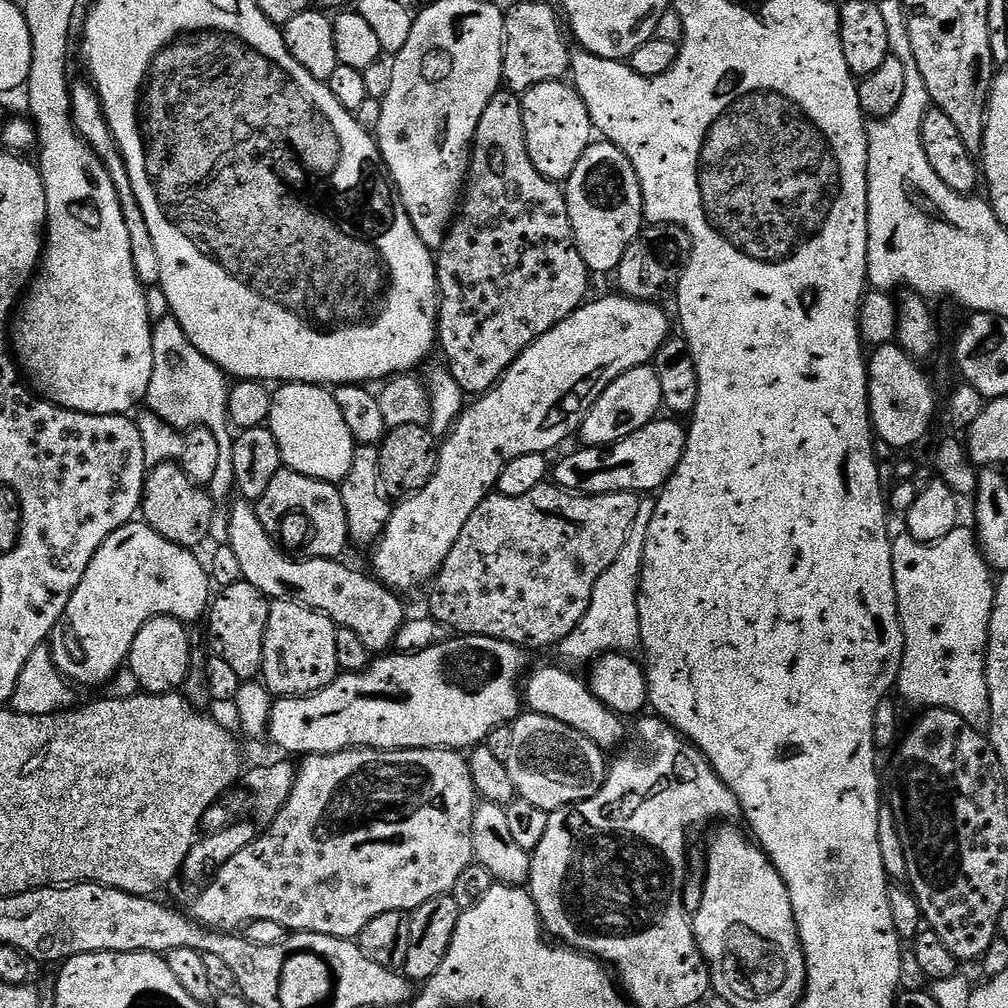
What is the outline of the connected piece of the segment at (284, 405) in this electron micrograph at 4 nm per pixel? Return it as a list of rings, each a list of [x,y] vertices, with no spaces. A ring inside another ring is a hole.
[[[284,382],[272,392],[270,427],[287,467],[310,478],[339,482],[350,470],[357,450],[356,439],[350,434],[338,410],[335,395],[319,384]]]

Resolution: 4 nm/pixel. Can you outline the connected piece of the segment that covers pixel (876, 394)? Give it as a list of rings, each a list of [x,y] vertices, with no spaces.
[[[882,344],[871,353],[868,366],[868,411],[872,426],[877,437],[880,436],[892,448],[908,448],[916,444],[928,432],[932,419],[936,416],[936,392],[923,372],[921,365],[913,360],[908,353],[900,349],[899,344]]]

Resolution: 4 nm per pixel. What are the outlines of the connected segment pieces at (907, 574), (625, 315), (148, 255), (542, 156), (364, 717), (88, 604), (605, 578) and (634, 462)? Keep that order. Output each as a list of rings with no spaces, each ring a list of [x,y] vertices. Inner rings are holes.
[[[958,526],[946,538],[933,544],[918,542],[913,536],[901,534],[892,540],[892,565],[900,625],[904,631],[904,657],[896,679],[895,691],[901,692],[921,709],[954,710],[974,730],[987,733],[992,727],[990,690],[986,682],[986,654],[990,614],[994,610],[996,580],[979,547],[978,537],[971,527]]]
[[[615,294],[616,296],[604,296],[601,300],[589,299],[587,302],[576,308],[562,322],[558,322],[558,326],[554,326],[546,334],[542,334],[542,338],[534,341],[524,353],[520,355],[516,361],[507,368],[500,377],[499,382],[494,385],[489,392],[483,393],[479,398],[467,405],[460,417],[456,419],[455,424],[448,431],[447,436],[443,437],[442,443],[439,445],[436,454],[436,472],[430,478],[430,482],[426,482],[424,488],[420,488],[417,492],[405,495],[404,500],[399,505],[393,507],[390,514],[390,520],[386,522],[386,528],[381,534],[379,540],[376,541],[372,552],[372,568],[377,580],[387,586],[387,588],[395,590],[397,593],[405,594],[411,588],[416,588],[420,583],[431,581],[444,565],[445,558],[450,554],[450,550],[454,546],[454,542],[458,542],[458,534],[462,534],[462,526],[466,526],[466,522],[470,518],[470,514],[474,514],[474,510],[480,503],[486,499],[495,489],[498,478],[502,474],[504,466],[510,463],[514,458],[522,458],[522,454],[530,454],[531,452],[551,453],[551,448],[556,448],[568,435],[575,433],[579,429],[580,424],[584,421],[584,415],[590,410],[590,406],[594,406],[596,399],[602,394],[602,390],[606,390],[606,386],[610,386],[610,382],[614,382],[614,378],[618,378],[622,374],[626,374],[626,370],[634,370],[651,365],[656,359],[656,351],[662,347],[670,338],[668,332],[668,316],[659,307],[659,303],[651,300],[631,300],[629,296],[623,294]]]
[[[73,79],[68,90],[72,107],[72,124],[76,127],[76,132],[80,137],[98,154],[98,158],[102,158],[110,178],[114,178],[114,190],[118,190],[122,214],[126,218],[126,230],[130,230],[134,270],[138,274],[138,278],[146,286],[159,285],[162,278],[162,261],[158,259],[158,249],[154,246],[154,238],[150,238],[150,226],[146,226],[146,214],[142,214],[142,206],[138,206],[134,186],[130,186],[130,174],[126,170],[126,162],[122,158],[120,147],[116,144],[114,134],[108,125],[100,95],[96,93],[95,87],[87,79],[84,80]]]
[[[564,80],[542,82],[523,93],[524,137],[530,162],[547,180],[567,182],[578,166],[578,158],[594,142],[592,119],[586,110],[586,102],[576,93],[575,87]]]
[[[463,634],[453,635],[418,654],[384,654],[373,659],[363,672],[337,675],[334,683],[320,692],[277,699],[269,714],[267,735],[284,751],[281,753],[297,752],[300,758],[325,756],[348,748],[471,750],[485,743],[493,728],[505,727],[521,715],[522,677],[528,664],[524,656],[525,649],[505,640]]]
[[[133,522],[114,530],[94,554],[82,582],[72,592],[64,611],[64,618],[56,624],[50,637],[52,657],[58,670],[69,681],[77,680],[88,688],[107,685],[128,663],[130,646],[138,638],[138,630],[159,616],[173,616],[175,620],[189,622],[205,615],[214,596],[214,585],[207,567],[200,565],[197,553],[183,548],[158,534],[149,524]]]
[[[646,496],[641,499],[638,513],[627,532],[626,543],[618,552],[617,558],[607,568],[606,573],[595,583],[591,594],[590,606],[583,615],[582,622],[571,631],[558,645],[558,651],[568,660],[574,662],[593,661],[607,652],[622,652],[625,654],[636,650],[640,645],[641,623],[638,622],[638,606],[640,591],[640,576],[646,535],[649,534],[650,520],[654,516],[656,499]]]
[[[672,418],[664,419],[651,420],[649,424],[642,426],[642,430],[634,430],[634,434],[622,438],[611,447],[577,447],[577,452],[562,457],[557,464],[555,461],[556,487],[585,496],[601,496],[607,492],[659,493],[664,483],[674,474],[674,470],[678,470],[678,462],[682,462],[688,437],[683,423]]]

